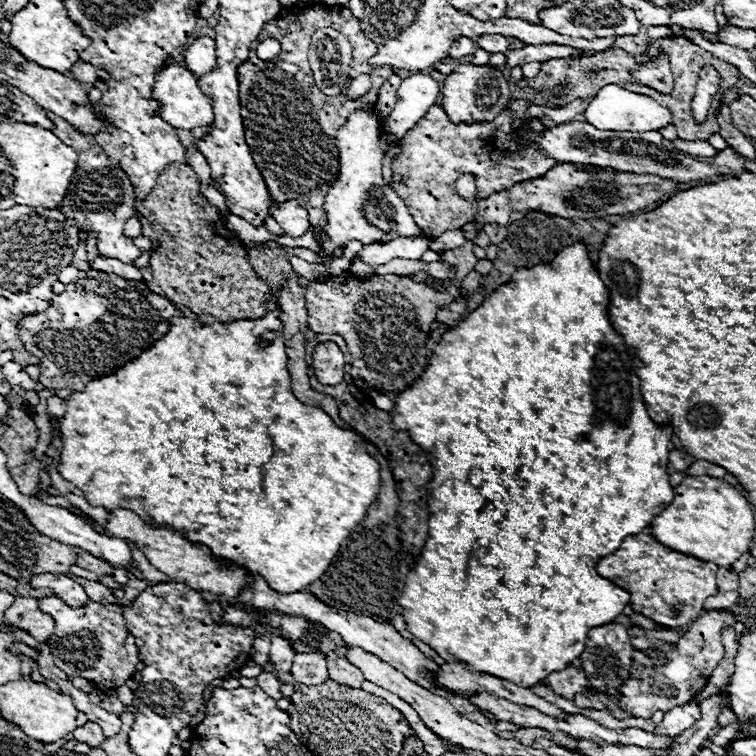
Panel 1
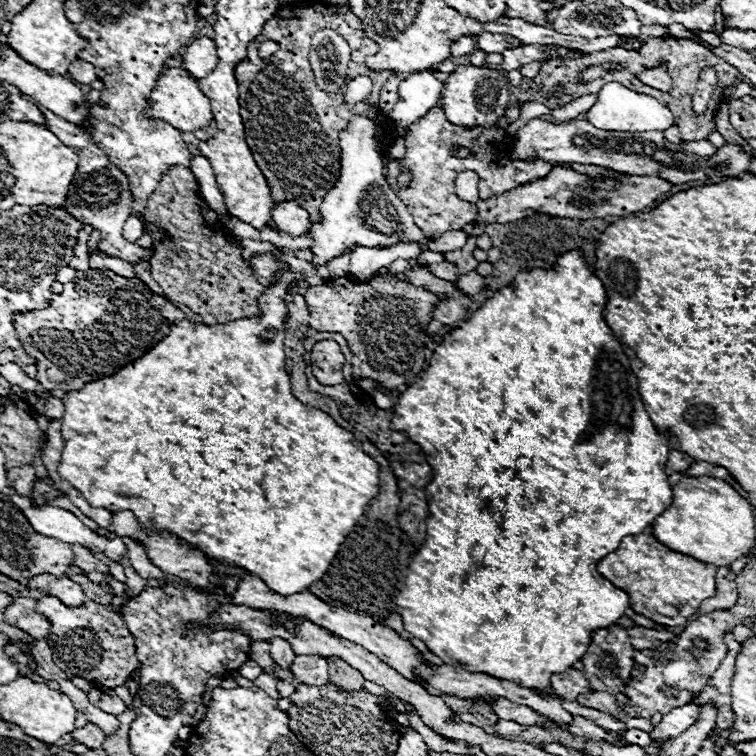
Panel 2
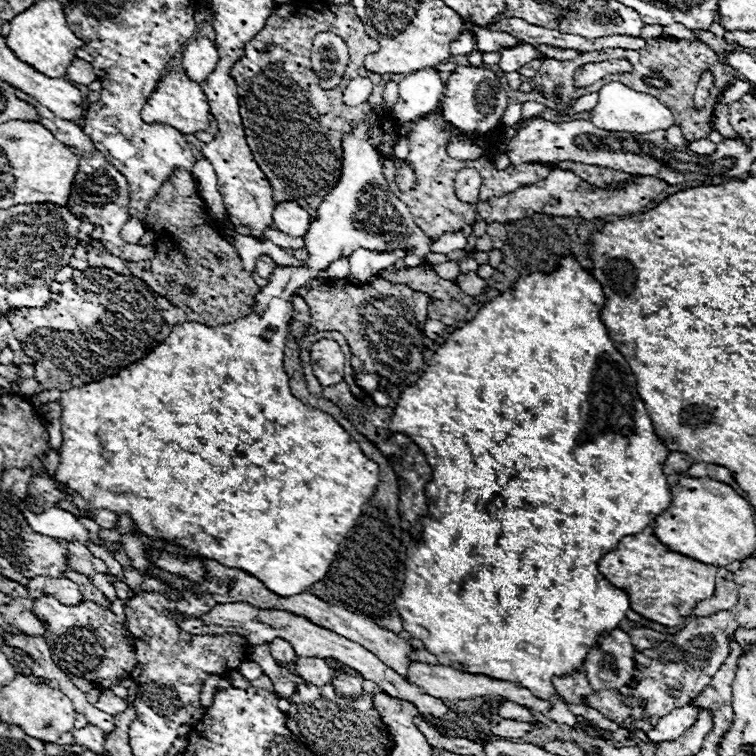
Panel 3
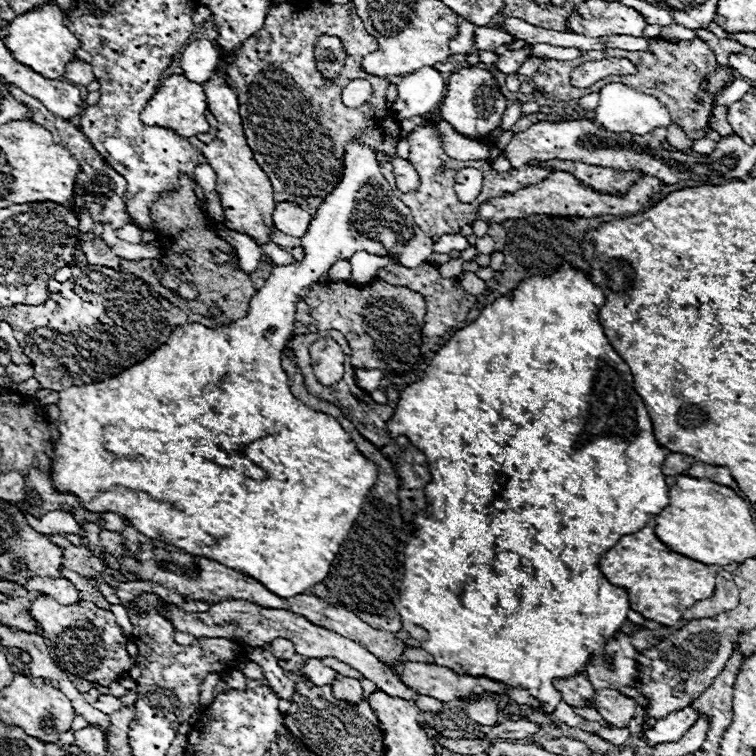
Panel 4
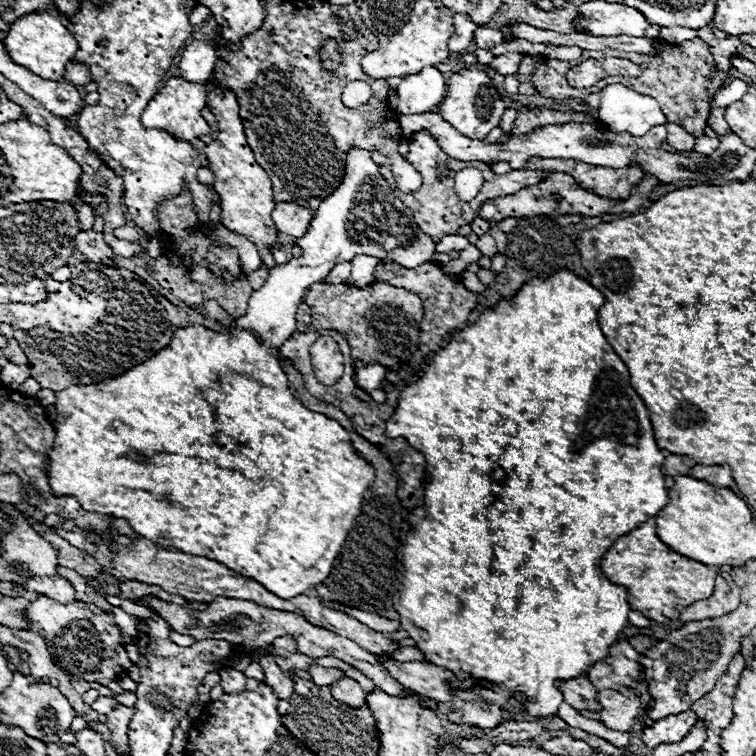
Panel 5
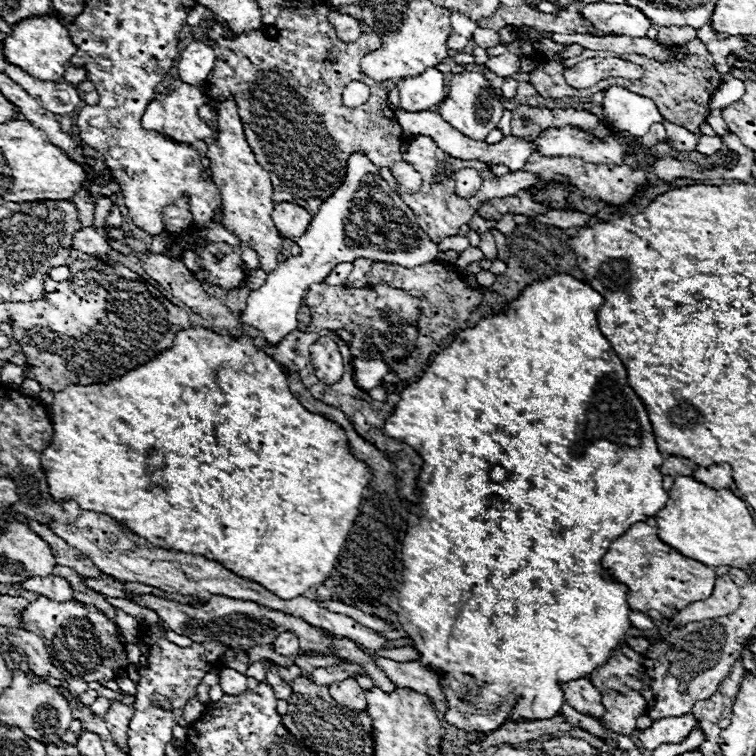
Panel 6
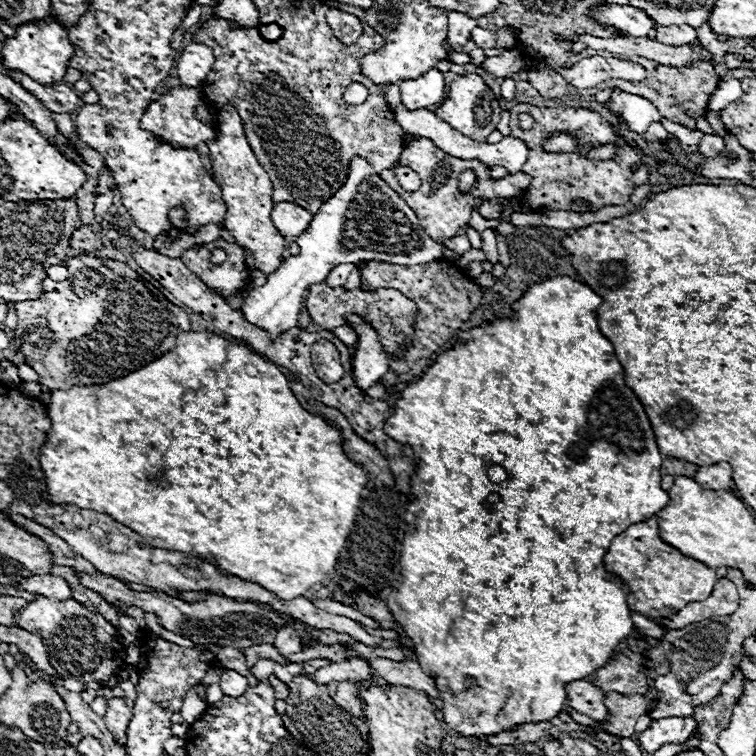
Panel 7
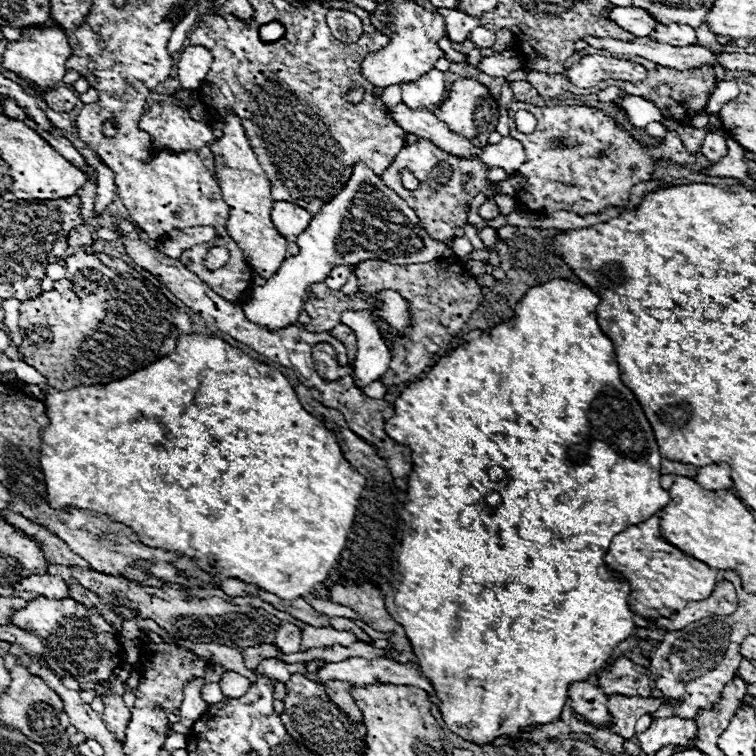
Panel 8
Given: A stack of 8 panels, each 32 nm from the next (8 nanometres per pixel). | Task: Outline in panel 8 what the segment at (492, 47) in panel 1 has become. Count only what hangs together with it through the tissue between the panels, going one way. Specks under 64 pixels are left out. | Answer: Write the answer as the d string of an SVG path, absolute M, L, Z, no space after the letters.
M478 26L476 30L472 30L472 34L468 34L468 40L472 40L480 48L490 48L496 40L496 34L484 26Z

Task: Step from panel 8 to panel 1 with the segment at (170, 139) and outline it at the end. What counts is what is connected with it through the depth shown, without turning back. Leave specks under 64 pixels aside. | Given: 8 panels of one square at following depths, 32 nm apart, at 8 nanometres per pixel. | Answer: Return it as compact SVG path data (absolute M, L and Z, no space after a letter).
M178 64L164 66L164 68L156 74L152 98L156 98L156 100L162 104L162 108L160 108L160 118L164 118L164 122L168 122L168 124L174 126L174 128L194 130L194 128L198 128L198 126L208 126L208 124L212 124L212 120L214 120L214 112L212 112L210 98L200 92L198 82L196 82L196 76L194 76L186 66L178 66Z

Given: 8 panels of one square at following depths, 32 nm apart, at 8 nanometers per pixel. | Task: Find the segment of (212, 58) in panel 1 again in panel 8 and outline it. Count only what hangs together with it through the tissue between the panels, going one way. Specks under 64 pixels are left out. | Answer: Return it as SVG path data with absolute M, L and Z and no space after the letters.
M186 46L178 60L178 80L186 90L194 90L202 84L212 64L212 54L204 46Z

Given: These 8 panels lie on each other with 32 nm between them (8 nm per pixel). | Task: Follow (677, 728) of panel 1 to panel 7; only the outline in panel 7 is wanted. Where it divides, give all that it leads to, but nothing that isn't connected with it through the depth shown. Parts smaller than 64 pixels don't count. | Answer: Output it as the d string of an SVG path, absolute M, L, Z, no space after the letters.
M660 718L652 720L650 728L636 734L640 748L644 752L654 754L664 744L682 744L696 732L696 720L694 718Z

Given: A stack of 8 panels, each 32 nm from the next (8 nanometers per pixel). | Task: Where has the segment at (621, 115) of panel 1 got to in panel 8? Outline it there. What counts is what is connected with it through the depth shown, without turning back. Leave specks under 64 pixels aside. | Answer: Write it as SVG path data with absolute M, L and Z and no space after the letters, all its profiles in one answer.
M628 94L626 98L618 100L618 106L624 108L624 112L628 114L630 122L632 122L636 128L646 128L646 124L648 124L648 122L654 122L654 120L656 120L656 122L666 120L666 116L662 114L662 110L660 110L654 102L642 98L642 96L630 96L630 94Z

